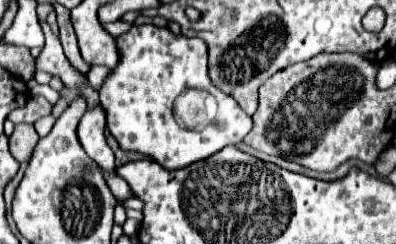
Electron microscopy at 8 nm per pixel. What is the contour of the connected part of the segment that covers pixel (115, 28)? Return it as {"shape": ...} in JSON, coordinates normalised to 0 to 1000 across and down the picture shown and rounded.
{"shape":[[[293,82],[293,90],[283,90],[283,98],[263,98],[263,115],[273,123],[278,148],[298,156],[298,148],[308,148],[308,139],[318,139],[318,131],[328,123],[328,98],[318,98],[318,90],[308,90],[308,82]]]}

